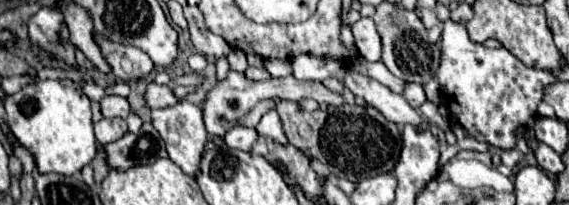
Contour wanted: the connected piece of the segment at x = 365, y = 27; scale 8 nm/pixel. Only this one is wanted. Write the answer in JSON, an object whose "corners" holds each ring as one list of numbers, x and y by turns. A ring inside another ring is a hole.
{"corners":[[362,17,360,21,356,21,352,25,352,33,354,33,354,41,358,45,360,57,364,57,366,61,380,61,380,35,374,27,374,21,370,17]]}

